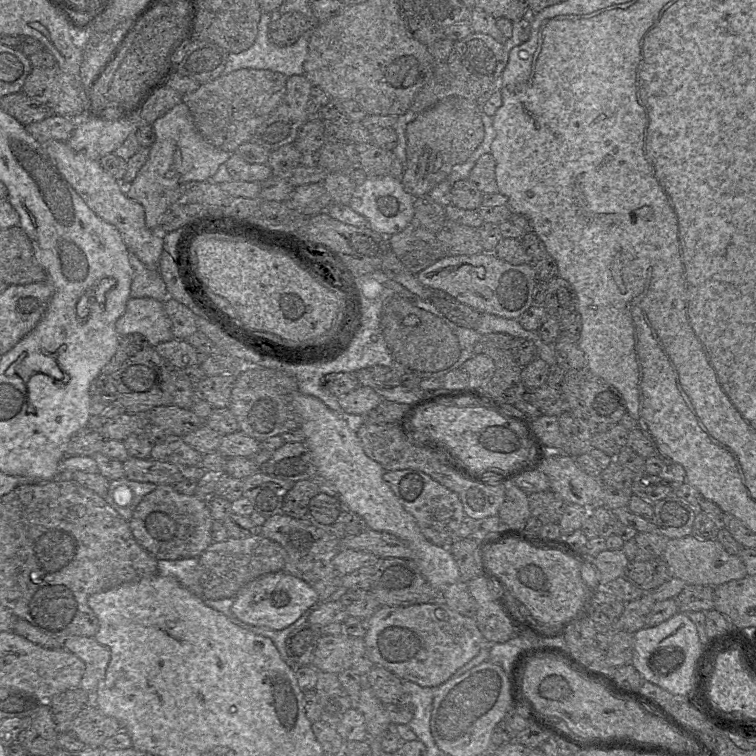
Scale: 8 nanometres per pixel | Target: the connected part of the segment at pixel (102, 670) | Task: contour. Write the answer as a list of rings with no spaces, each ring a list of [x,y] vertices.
[[[84,636],[66,638],[62,647],[75,654],[85,664],[80,688],[89,693],[95,693],[100,682],[105,678],[111,658],[110,649],[98,643],[94,637]]]

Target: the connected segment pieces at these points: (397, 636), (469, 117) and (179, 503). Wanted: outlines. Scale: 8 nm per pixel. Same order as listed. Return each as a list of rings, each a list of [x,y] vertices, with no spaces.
[[[443,600],[411,606],[380,606],[366,620],[363,637],[373,665],[381,666],[402,681],[437,688],[478,655],[487,644],[475,618],[452,610]]]
[[[449,97],[417,115],[406,129],[406,160],[400,177],[404,189],[414,197],[428,195],[452,169],[474,153],[484,140],[482,108],[477,101]]]
[[[157,485],[135,508],[129,527],[135,540],[157,560],[199,557],[212,543],[213,518],[208,502],[179,493],[175,485]]]

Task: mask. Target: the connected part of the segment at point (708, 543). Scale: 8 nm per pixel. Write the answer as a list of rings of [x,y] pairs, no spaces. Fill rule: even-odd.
[[[693,534],[682,538],[668,539],[662,558],[672,575],[688,585],[718,586],[748,575],[739,555],[729,553],[717,540],[700,539]]]

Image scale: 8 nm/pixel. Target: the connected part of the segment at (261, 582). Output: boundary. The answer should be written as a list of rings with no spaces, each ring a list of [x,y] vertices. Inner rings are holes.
[[[285,571],[263,575],[246,584],[236,595],[233,614],[240,620],[258,627],[282,630],[298,620],[319,603],[317,592],[304,580]]]

